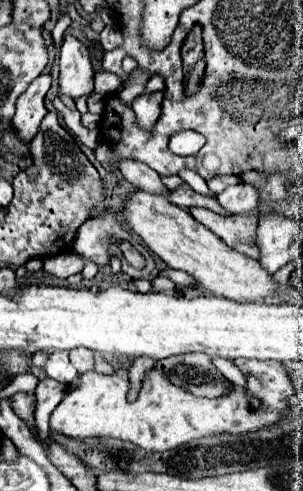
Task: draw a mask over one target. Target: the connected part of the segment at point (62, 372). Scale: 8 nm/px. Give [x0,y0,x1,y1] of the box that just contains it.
[44,351,78,385]

